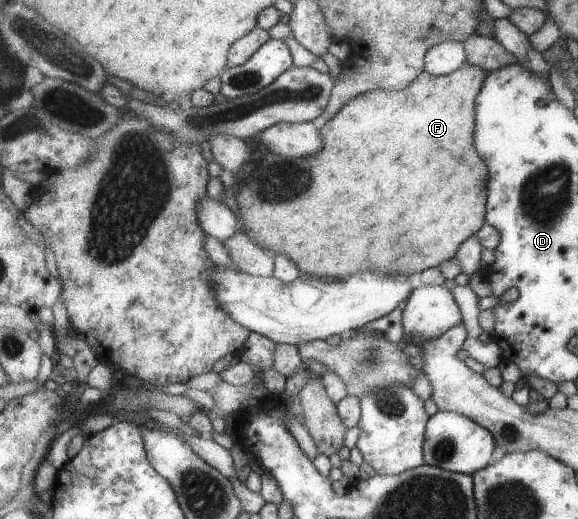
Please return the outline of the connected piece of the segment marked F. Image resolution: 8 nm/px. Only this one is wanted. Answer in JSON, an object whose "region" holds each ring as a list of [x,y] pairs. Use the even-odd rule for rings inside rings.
{"region":[[[465,63],[457,71],[443,77],[435,77],[431,73],[424,71],[411,85],[405,89],[376,89],[367,91],[363,95],[358,95],[349,101],[341,111],[325,124],[320,130],[323,136],[325,149],[323,153],[317,153],[313,157],[303,157],[295,159],[269,153],[255,173],[247,179],[247,185],[238,185],[236,201],[239,209],[240,231],[247,237],[272,255],[284,255],[298,266],[300,275],[306,277],[332,277],[336,280],[348,280],[357,271],[369,269],[379,269],[389,275],[409,277],[409,275],[419,274],[425,269],[439,267],[443,261],[453,259],[459,251],[461,245],[471,237],[481,231],[486,224],[487,201],[489,189],[490,169],[485,163],[485,159],[479,155],[473,137],[475,137],[475,119],[477,119],[477,103],[475,99],[479,95],[487,79],[487,70],[483,67]]]}

